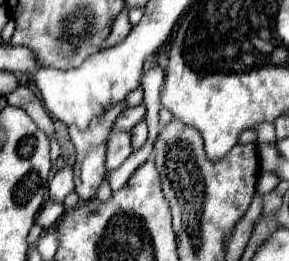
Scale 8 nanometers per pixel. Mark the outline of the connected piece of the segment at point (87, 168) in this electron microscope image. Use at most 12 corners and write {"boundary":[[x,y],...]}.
{"boundary":[[124,102],[86,130],[70,126],[74,184],[92,200],[106,180],[106,142]]}

